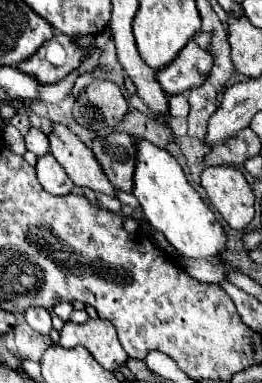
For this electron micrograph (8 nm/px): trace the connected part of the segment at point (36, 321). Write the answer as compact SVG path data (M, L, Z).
M41 306L29 308L29 310L25 312L25 320L27 320L27 324L29 324L33 330L37 330L39 334L49 334L49 330L51 330L51 314L49 314L49 310L45 310L45 308L41 308Z

